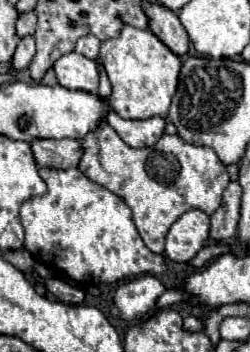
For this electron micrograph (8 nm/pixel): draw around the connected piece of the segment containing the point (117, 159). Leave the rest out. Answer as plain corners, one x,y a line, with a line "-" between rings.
104,120
82,140
82,146
84,156
78,168
90,180
120,196
132,208
140,238
156,254
164,252
166,234
184,212
200,208
206,214
214,214
222,204
222,190
230,182
226,166
222,166
212,148
188,144
178,134
164,134
156,146
138,150
124,144

